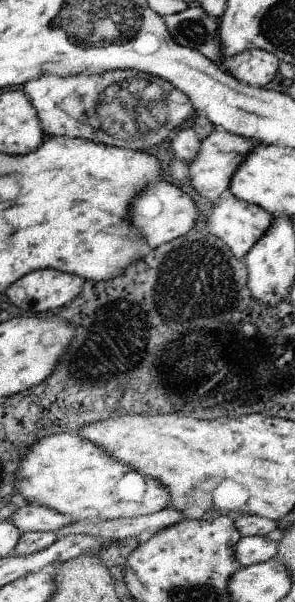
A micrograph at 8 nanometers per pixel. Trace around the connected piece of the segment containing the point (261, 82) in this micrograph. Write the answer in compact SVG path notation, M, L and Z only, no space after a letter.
M244 50L234 58L224 60L220 68L242 84L268 88L266 84L272 84L278 74L278 56L270 50Z

